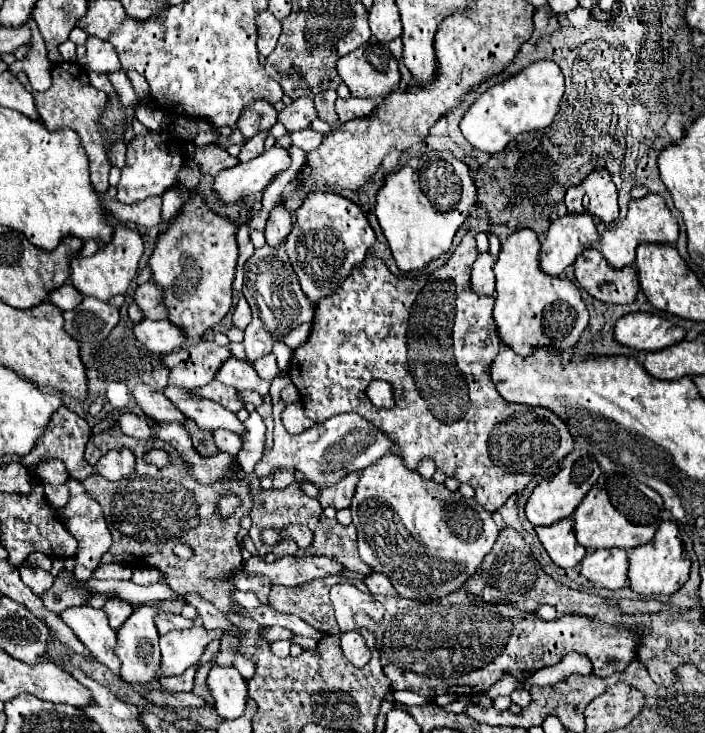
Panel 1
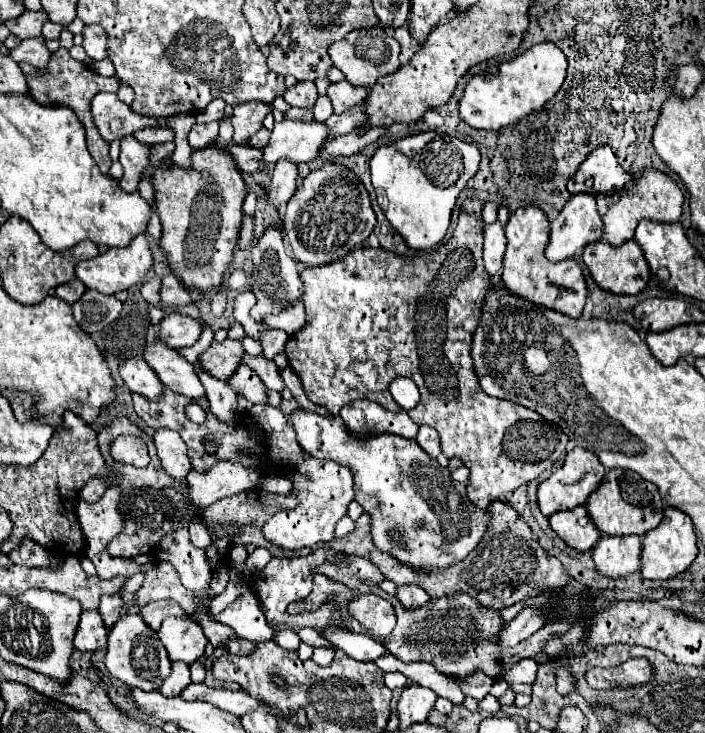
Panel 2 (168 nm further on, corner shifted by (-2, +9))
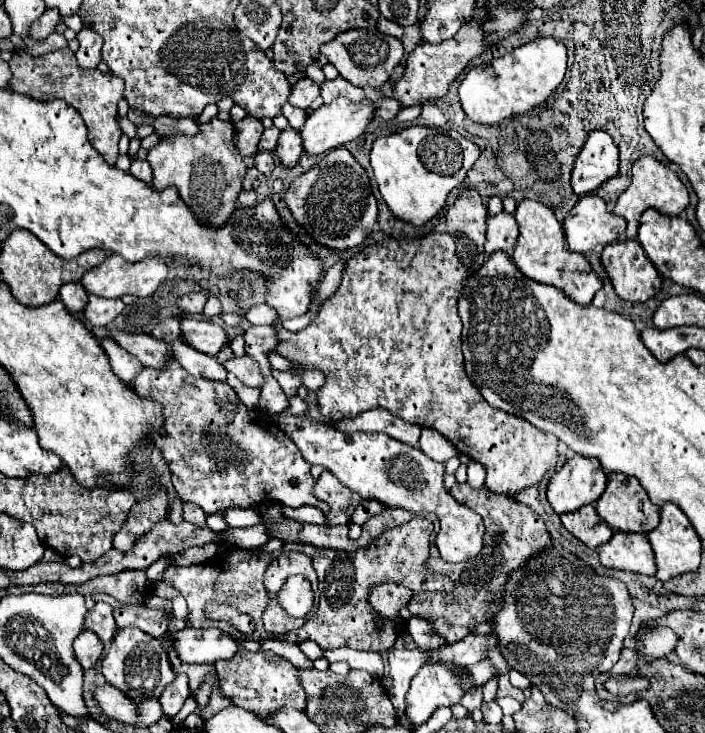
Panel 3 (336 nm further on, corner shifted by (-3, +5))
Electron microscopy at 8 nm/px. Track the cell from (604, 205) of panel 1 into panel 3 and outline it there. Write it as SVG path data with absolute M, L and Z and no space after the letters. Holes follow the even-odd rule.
M592 131L576 157L572 189L576 195L586 195L614 175L618 175L618 147L606 131Z

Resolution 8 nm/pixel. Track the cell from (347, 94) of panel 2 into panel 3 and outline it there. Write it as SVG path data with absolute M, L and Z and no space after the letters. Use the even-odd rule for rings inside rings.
M338 77L338 79L334 79L334 81L326 81L326 83L320 87L320 91L322 91L324 103L332 103L336 97L346 97L346 99L350 99L352 103L360 103L360 101L364 99L364 91L358 89L358 87L354 87L352 83L348 83L348 81L342 79L342 77Z

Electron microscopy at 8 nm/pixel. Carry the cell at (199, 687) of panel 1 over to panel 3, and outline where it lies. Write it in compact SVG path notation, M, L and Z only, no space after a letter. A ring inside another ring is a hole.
M238 649L238 653L232 659L218 661L214 663L214 667L216 667L220 689L222 689L220 693L242 709L248 709L258 715L266 715L282 707L304 709L306 705L306 695L304 695L302 685L298 683L296 667L290 665L288 659L282 659L274 653L264 653L264 651L250 653L246 649Z

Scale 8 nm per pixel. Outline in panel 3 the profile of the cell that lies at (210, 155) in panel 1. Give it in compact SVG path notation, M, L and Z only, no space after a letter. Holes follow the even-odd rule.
M262 151L262 153L256 153L252 157L252 165L262 173L262 175L270 175L272 169L274 169L274 159L272 159L272 153L270 151Z

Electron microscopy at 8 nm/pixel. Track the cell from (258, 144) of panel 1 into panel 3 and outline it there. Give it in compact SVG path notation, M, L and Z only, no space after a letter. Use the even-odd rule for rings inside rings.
M276 127L264 129L264 135L262 135L260 143L258 143L258 149L260 151L274 151L276 143L278 143L278 137L280 137L280 129L276 129Z

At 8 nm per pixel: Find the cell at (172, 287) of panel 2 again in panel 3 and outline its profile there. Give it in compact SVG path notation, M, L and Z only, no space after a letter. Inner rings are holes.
M186 293L186 295L182 295L182 297L176 299L176 305L178 305L184 313L190 313L190 315L202 313L204 303L206 303L206 295L204 295L204 293Z

